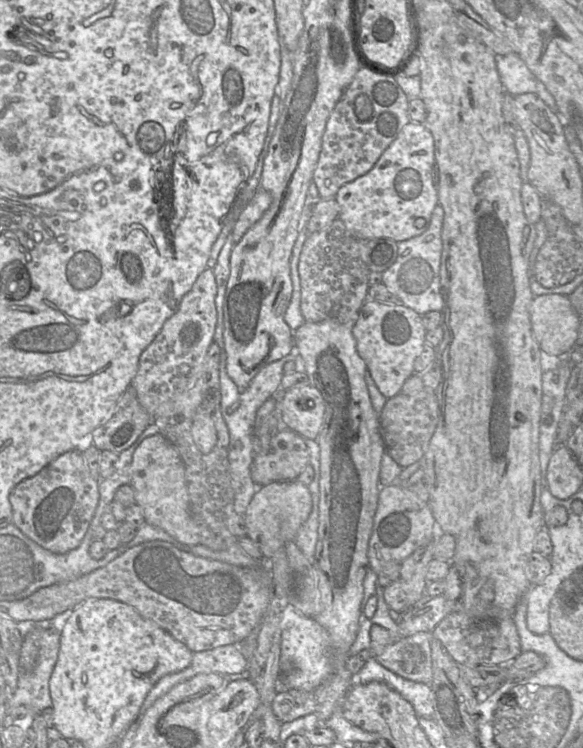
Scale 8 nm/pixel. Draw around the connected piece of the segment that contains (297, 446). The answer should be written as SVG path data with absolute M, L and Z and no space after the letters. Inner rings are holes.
M283 426L272 438L268 451L256 453L251 477L258 486L279 481L295 481L309 463L304 438Z

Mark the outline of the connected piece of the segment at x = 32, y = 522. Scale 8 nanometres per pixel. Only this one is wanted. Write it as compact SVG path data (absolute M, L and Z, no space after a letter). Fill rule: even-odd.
M78 449L61 454L35 475L19 482L9 495L12 524L25 536L54 554L65 554L83 540L99 502L99 479L92 476L84 455Z

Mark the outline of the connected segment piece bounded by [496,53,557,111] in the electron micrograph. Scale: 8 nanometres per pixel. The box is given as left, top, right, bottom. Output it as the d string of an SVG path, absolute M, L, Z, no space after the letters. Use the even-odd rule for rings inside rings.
M517 54L496 55L496 66L505 93L512 96L533 93L556 111L554 97Z

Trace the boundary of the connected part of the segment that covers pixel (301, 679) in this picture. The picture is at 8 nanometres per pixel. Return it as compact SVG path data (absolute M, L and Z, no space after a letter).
M289 604L282 611L280 628L280 675L275 684L276 693L289 689L314 690L331 671L331 642L327 630L314 618L304 616Z

